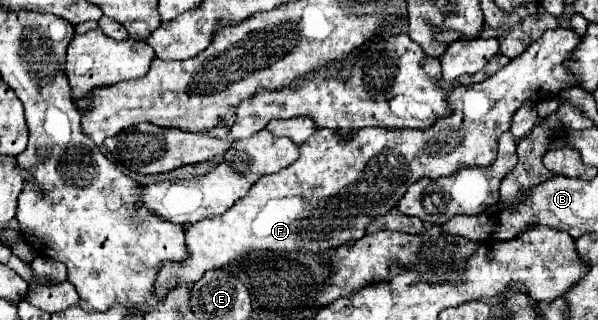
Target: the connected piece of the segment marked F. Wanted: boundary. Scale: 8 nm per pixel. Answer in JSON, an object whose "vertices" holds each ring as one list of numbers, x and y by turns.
{"vertices":[[554,28,546,30,542,38,538,38,524,54,510,60,508,66,498,70,494,76,486,78,480,84,458,86,448,94,448,102,454,108,450,118,438,120,430,130,382,130,382,128,366,128,360,130,350,140,340,140,330,130,316,130,302,146,300,158,280,170,278,174,270,174,260,178,250,192,238,200,230,210,222,216,204,218,194,226,188,226,186,246,188,254,180,262,164,262,158,270,156,284,154,284,154,298,164,300,172,288,178,284,194,284,198,282,208,270,226,268,232,262,240,260,242,256,254,250,266,252,328,252,342,244,352,244,366,234,368,224,386,212,390,212,408,186,420,178,440,178,450,176,460,168,468,166,490,166,496,160,496,146,502,132,510,128,510,120,518,106,526,98,538,100,550,96,558,96,560,90,570,86,578,86,576,74,568,70,568,56,576,50,582,36,576,34,572,28]]}

